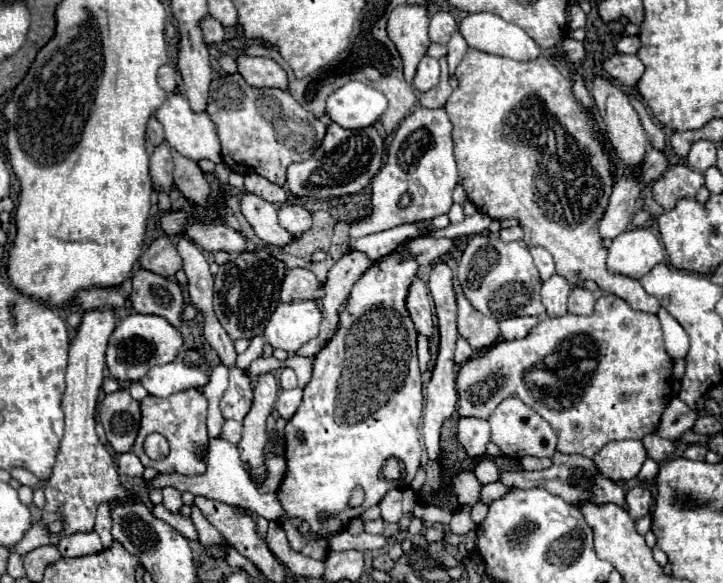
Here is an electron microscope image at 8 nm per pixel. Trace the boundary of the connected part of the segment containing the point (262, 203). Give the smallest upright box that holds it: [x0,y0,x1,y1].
[240,191,292,247]

